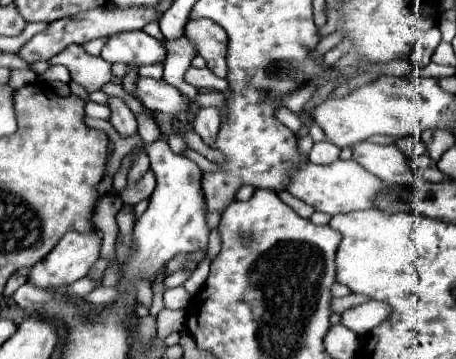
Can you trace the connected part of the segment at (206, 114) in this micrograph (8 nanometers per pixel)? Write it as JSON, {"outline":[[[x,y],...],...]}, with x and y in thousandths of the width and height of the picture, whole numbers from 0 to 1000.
{"outline":[[[443,301],[434,312],[434,323],[425,329],[421,351],[443,379],[443,390],[452,401],[465,401],[478,362],[482,362],[482,340],[487,340],[482,334],[482,301]]]}

